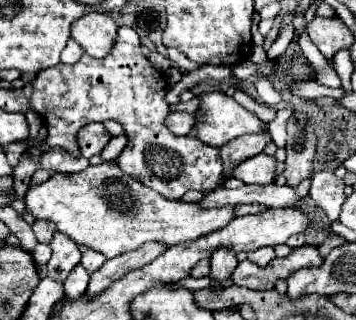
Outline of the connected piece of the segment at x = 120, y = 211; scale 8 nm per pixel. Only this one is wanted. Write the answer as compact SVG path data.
M102 162L98 166L88 166L86 170L78 174L54 174L50 180L46 180L40 186L32 186L26 192L26 208L34 218L44 218L56 224L58 232L70 236L76 244L86 244L98 252L102 252L106 258L120 256L124 252L136 250L136 246L144 242L164 242L168 246L190 242L200 238L202 234L210 234L214 230L224 228L234 218L234 206L222 206L212 210L202 210L198 204L186 204L182 200L168 200L162 198L158 192L146 188L142 182L122 174L118 166L110 166L108 162Z

